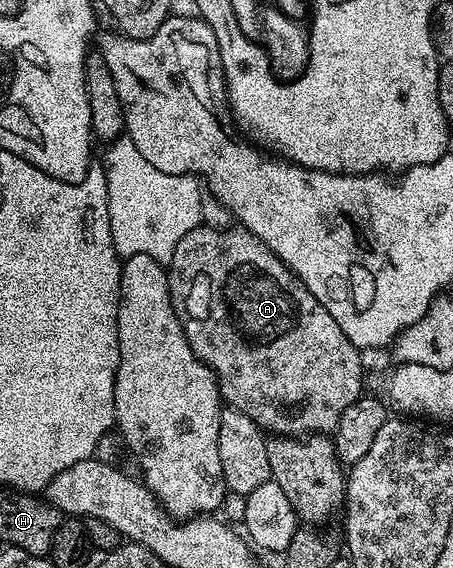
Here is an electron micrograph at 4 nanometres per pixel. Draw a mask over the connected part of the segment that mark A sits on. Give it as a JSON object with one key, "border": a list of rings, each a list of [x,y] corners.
{"border":[[[197,226],[193,232],[182,238],[182,242],[178,242],[172,259],[166,265],[166,271],[170,286],[170,298],[176,311],[176,317],[180,319],[180,325],[194,350],[194,354],[216,376],[221,401],[227,407],[237,408],[242,414],[246,414],[246,418],[253,420],[268,434],[303,438],[309,434],[331,433],[342,418],[346,406],[359,400],[365,391],[364,368],[360,365],[361,349],[352,345],[350,338],[346,338],[342,326],[338,326],[338,322],[334,322],[334,318],[320,305],[318,298],[314,298],[314,294],[310,294],[310,290],[306,290],[302,281],[256,235],[247,232],[242,227],[237,227],[236,232],[215,232],[212,228],[204,227]]]}

